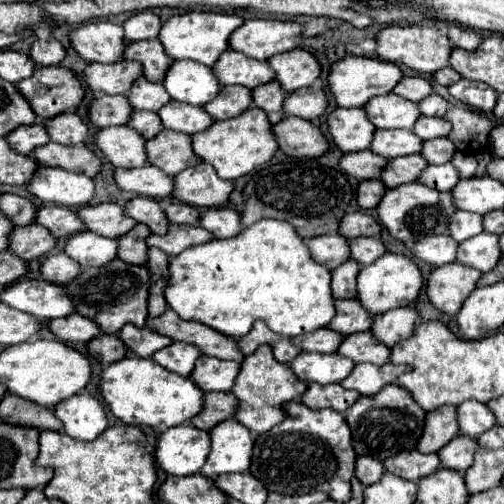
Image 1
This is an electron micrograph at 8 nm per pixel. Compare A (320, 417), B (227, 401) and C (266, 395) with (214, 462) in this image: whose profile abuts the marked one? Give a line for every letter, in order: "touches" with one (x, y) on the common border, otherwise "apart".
A: touches (251, 454)
B: touches (221, 422)
C: touches (245, 426)

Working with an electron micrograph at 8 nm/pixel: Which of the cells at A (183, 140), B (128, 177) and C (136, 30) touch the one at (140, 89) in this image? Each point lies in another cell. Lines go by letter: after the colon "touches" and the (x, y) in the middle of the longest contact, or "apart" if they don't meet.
A: apart
B: apart
C: apart

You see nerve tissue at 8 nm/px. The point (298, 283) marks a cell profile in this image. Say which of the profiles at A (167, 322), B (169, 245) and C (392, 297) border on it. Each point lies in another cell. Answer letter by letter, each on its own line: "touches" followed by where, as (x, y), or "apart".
A: touches (202, 323)
B: touches (191, 246)
C: apart

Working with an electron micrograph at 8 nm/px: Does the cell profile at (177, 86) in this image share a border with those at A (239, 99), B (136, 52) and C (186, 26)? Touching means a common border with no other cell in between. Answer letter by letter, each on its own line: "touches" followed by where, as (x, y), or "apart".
A: touches (214, 97)
B: touches (166, 71)
C: touches (195, 60)

